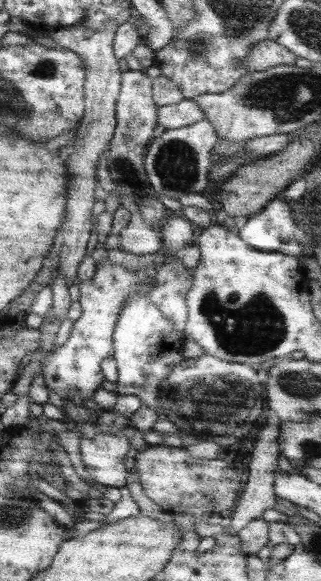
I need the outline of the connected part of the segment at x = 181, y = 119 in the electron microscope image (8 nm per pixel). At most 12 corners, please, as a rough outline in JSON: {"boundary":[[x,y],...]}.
{"boundary":[[193,100],[158,106],[156,124],[173,130],[205,119]]}

